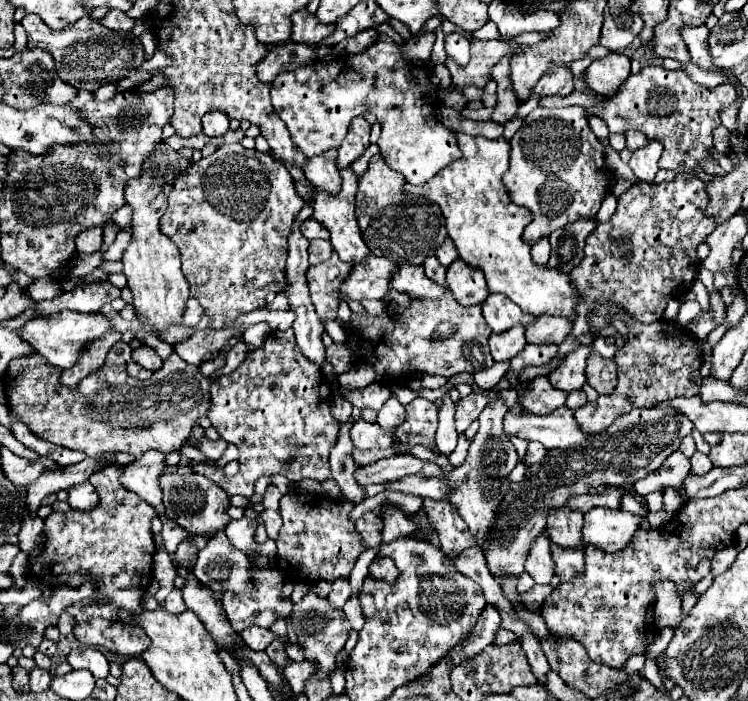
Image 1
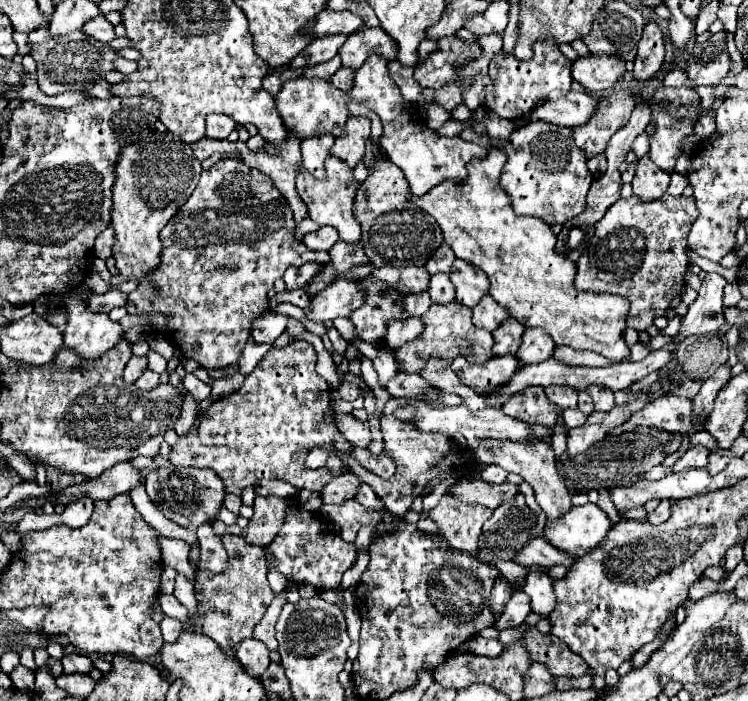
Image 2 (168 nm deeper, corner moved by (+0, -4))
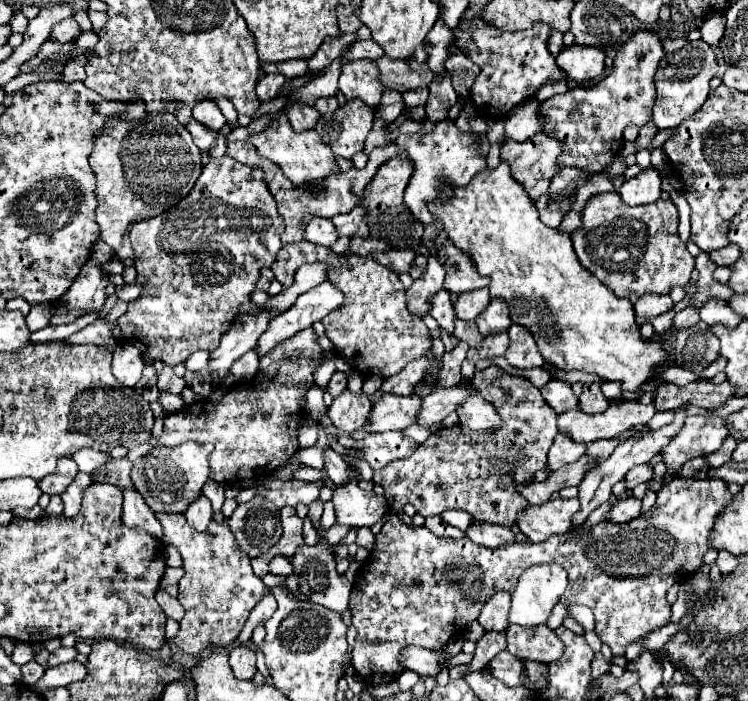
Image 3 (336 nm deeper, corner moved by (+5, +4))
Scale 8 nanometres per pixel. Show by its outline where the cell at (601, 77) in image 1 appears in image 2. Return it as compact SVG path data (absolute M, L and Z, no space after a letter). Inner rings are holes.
M588 54L572 62L572 78L590 92L614 88L624 72L624 62L608 54Z

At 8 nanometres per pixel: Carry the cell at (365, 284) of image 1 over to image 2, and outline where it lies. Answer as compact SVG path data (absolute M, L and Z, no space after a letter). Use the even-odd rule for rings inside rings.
M336 280L334 284L312 296L310 310L306 310L306 316L316 324L326 324L336 318L348 318L362 304L364 294L360 294L358 282Z

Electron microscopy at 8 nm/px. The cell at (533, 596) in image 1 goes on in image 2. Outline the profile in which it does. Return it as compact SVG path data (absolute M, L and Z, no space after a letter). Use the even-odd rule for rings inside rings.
M516 592L508 600L508 604L504 606L502 614L496 618L494 628L496 630L506 630L506 628L512 628L512 626L520 626L528 614L530 614L528 596L524 592Z

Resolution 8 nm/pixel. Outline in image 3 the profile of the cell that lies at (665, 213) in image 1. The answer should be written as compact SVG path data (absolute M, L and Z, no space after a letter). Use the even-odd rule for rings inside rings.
M617 192L597 194L583 208L583 226L571 234L575 254L583 268L609 286L615 296L637 302L643 294L669 294L673 286L685 286L695 270L695 258L677 236L679 214L671 200L657 200L645 206L627 206Z

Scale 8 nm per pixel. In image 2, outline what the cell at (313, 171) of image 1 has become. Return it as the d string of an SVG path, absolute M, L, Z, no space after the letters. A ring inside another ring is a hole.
M332 134L304 138L302 164L310 174L314 174L314 178L324 178L324 158L330 154L332 142L334 142Z

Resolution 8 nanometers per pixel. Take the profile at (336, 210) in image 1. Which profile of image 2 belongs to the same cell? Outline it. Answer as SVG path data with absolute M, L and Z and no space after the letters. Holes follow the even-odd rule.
M328 156L324 168L326 168L326 178L316 180L312 174L308 174L300 166L298 176L296 176L296 192L302 198L302 202L308 206L308 214L314 222L318 222L320 226L326 226L326 224L334 226L344 242L358 242L360 224L356 222L356 218L352 214L352 204L354 204L354 196L356 196L356 190L360 184L354 180L350 166L346 166L346 162L342 162L336 156Z

